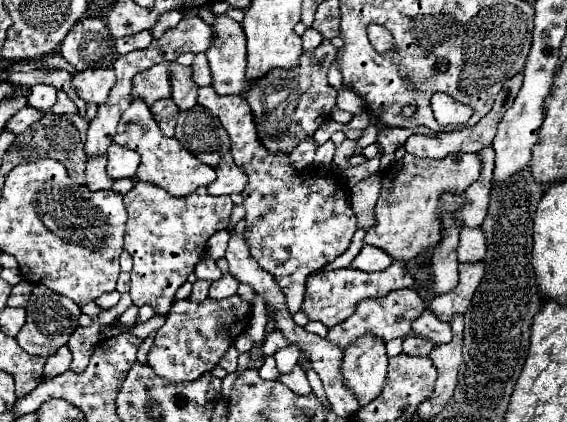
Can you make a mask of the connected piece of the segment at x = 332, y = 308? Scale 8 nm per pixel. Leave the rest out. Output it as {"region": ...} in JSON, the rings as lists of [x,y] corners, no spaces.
{"region":[[[392,262],[386,270],[380,272],[362,272],[354,268],[340,268],[330,272],[316,272],[306,282],[306,298],[302,302],[302,310],[310,320],[320,320],[324,326],[332,328],[338,322],[346,320],[364,298],[380,298],[398,288],[410,288],[414,284],[412,270],[408,266],[400,266],[400,262]]]}

